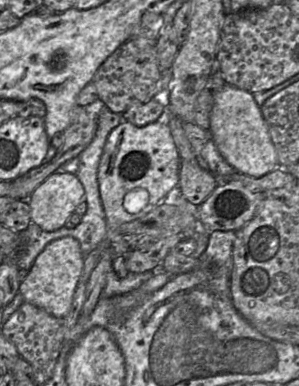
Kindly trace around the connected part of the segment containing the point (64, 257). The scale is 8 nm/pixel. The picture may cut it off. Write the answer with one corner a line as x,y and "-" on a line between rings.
65,236
53,240
39,254
27,278
21,282
19,291
24,301
44,309
54,317
66,317
84,269
84,261
85,255
76,238

